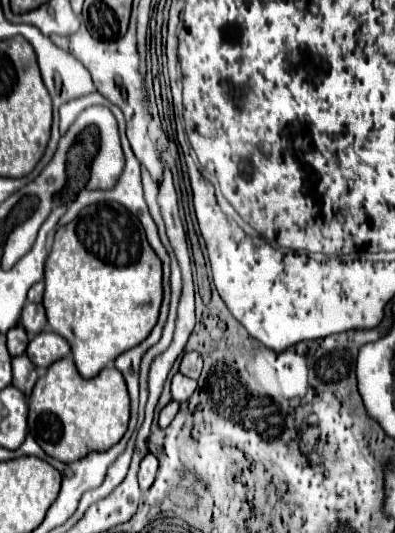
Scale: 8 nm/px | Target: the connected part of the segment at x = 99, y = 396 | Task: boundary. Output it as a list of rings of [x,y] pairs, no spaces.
[[[66,357],[58,359],[54,365],[50,365],[46,375],[36,381],[36,385],[32,389],[32,395],[28,399],[28,429],[30,429],[30,435],[46,451],[46,455],[50,455],[50,457],[54,457],[62,463],[78,461],[90,451],[110,449],[126,433],[128,419],[130,419],[130,397],[128,397],[122,373],[114,367],[104,367],[96,377],[84,379],[76,371],[76,365],[70,357],[68,359]]]

